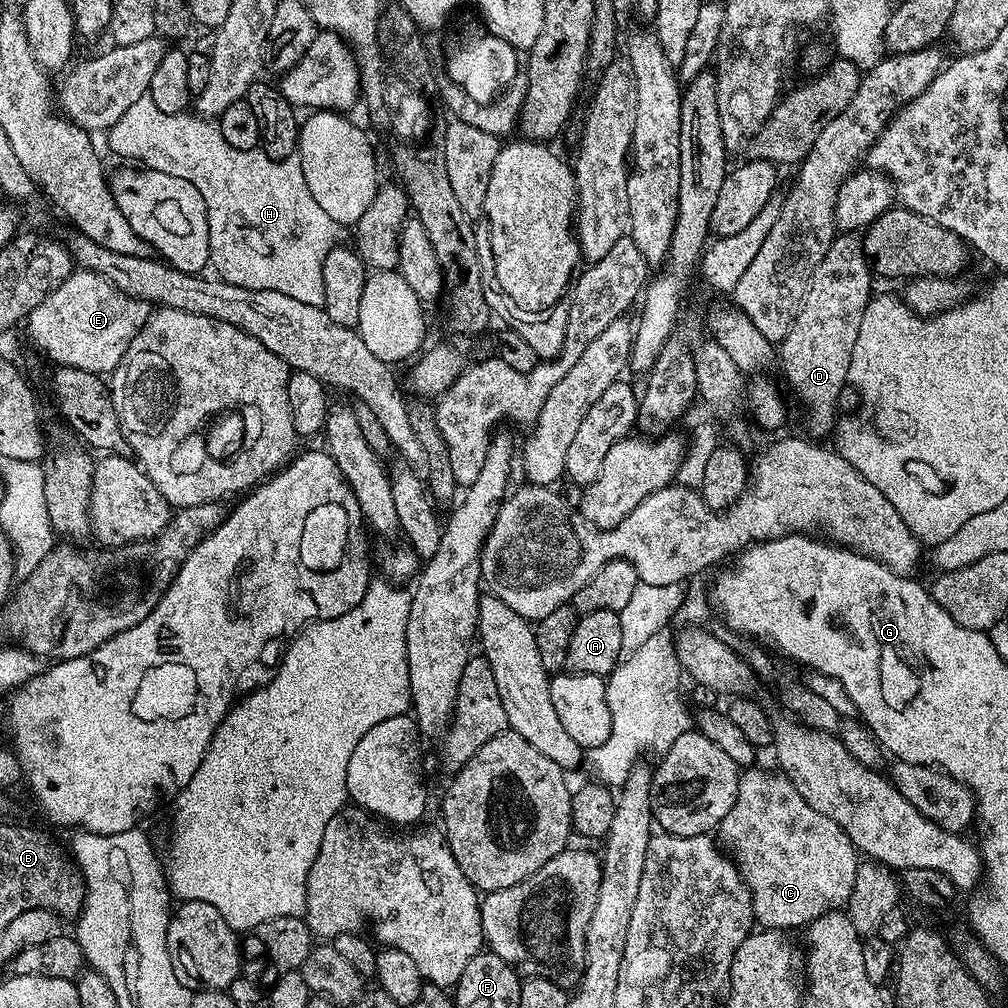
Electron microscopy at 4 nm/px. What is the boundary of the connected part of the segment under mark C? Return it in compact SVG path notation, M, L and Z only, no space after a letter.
M753 766L741 771L734 806L730 806L730 814L722 818L718 836L730 849L730 855L744 877L744 885L752 892L755 923L764 930L803 929L818 917L847 905L850 890L854 890L854 874L858 874L862 860L838 822L811 808L783 772L767 772L760 767Z

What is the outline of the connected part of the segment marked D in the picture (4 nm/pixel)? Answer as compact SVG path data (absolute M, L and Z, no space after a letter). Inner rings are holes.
M855 233L837 235L810 278L810 286L786 338L779 341L778 364L780 360L789 386L808 411L808 428L813 437L827 432L829 435L838 423L836 407L848 384L850 358L854 342L858 342L862 314L866 314L866 306L874 295L872 280L872 266L859 237Z

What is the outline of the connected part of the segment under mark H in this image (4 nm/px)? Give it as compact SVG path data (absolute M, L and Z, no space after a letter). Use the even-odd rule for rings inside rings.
M148 95L130 106L106 132L106 137L109 150L121 156L124 162L135 162L154 172L182 178L202 194L208 215L208 259L211 267L216 267L215 275L219 279L250 290L278 290L278 294L298 298L298 302L306 302L306 306L323 308L322 262L326 262L326 254L341 243L342 225L334 222L334 218L314 202L299 159L271 160L256 148L234 150L234 146L222 138L222 130L215 119L188 110L162 114L162 110L154 106L154 98Z

